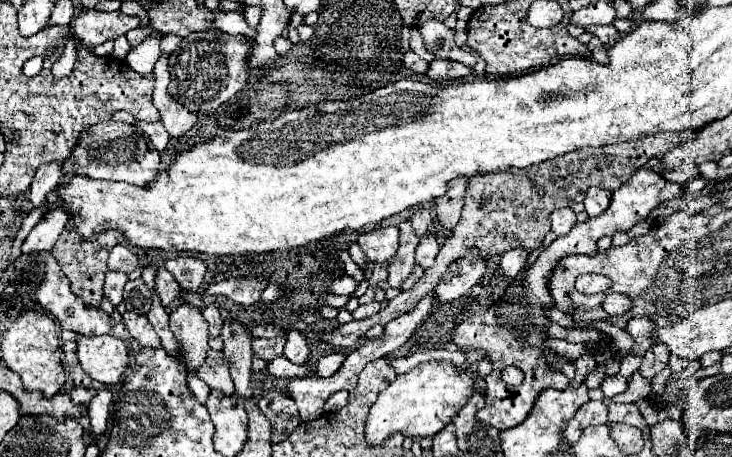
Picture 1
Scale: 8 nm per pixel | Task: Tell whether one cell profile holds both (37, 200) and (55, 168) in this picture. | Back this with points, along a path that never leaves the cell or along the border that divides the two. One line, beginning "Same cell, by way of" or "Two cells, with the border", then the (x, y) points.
Same cell, by way of (47, 184)

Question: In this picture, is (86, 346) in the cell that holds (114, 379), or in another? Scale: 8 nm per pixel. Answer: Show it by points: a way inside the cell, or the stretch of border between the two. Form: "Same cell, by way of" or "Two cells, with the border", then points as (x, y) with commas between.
Same cell, by way of (101, 361)

